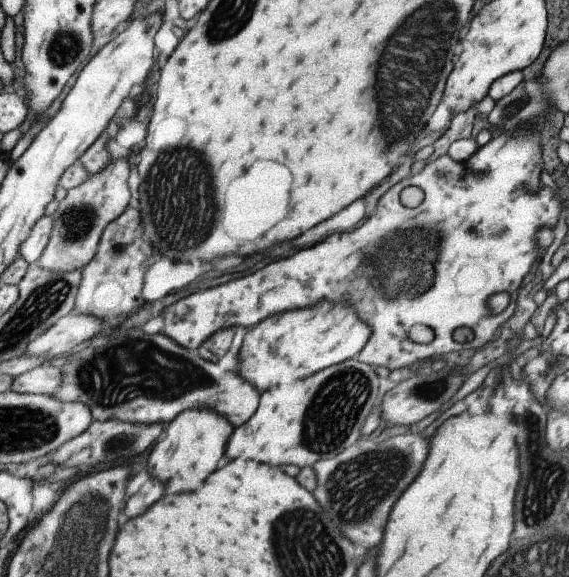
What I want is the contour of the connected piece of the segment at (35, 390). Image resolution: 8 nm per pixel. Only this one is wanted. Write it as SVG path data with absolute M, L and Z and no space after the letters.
M49 362L13 377L9 390L15 394L49 394L61 384L61 370Z

